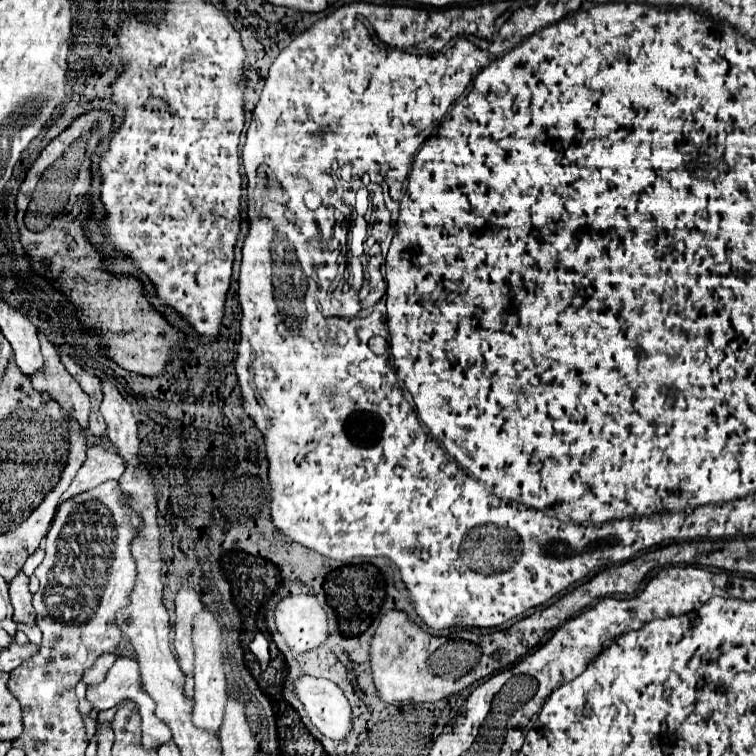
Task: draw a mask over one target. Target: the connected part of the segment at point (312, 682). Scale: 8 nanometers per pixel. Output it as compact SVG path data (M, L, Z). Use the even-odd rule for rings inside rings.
M303 675L295 681L295 693L305 705L313 725L335 741L345 741L353 731L353 711L341 687L327 681Z

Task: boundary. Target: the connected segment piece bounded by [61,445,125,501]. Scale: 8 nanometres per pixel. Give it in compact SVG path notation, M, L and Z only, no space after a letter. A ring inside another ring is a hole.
M93 445L89 447L83 467L77 471L73 483L63 493L61 501L77 493L89 491L107 479L119 479L123 471L125 471L125 463L121 463L121 455L115 455L115 451L105 445Z

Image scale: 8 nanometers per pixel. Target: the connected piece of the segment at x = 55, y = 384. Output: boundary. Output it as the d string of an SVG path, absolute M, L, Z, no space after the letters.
M39 329L39 341L41 341L41 351L45 359L45 371L37 371L37 375L31 375L33 387L37 391L47 391L67 415L73 413L77 421L83 427L87 427L87 417L91 411L89 395L85 395L79 383L69 375L69 371L65 369L65 365L57 355L55 345L51 345L45 331L41 329Z

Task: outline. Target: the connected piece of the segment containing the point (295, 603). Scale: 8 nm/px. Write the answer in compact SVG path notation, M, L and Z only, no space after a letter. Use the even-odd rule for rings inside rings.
M293 595L275 605L277 629L295 653L307 653L327 643L329 619L313 595Z

